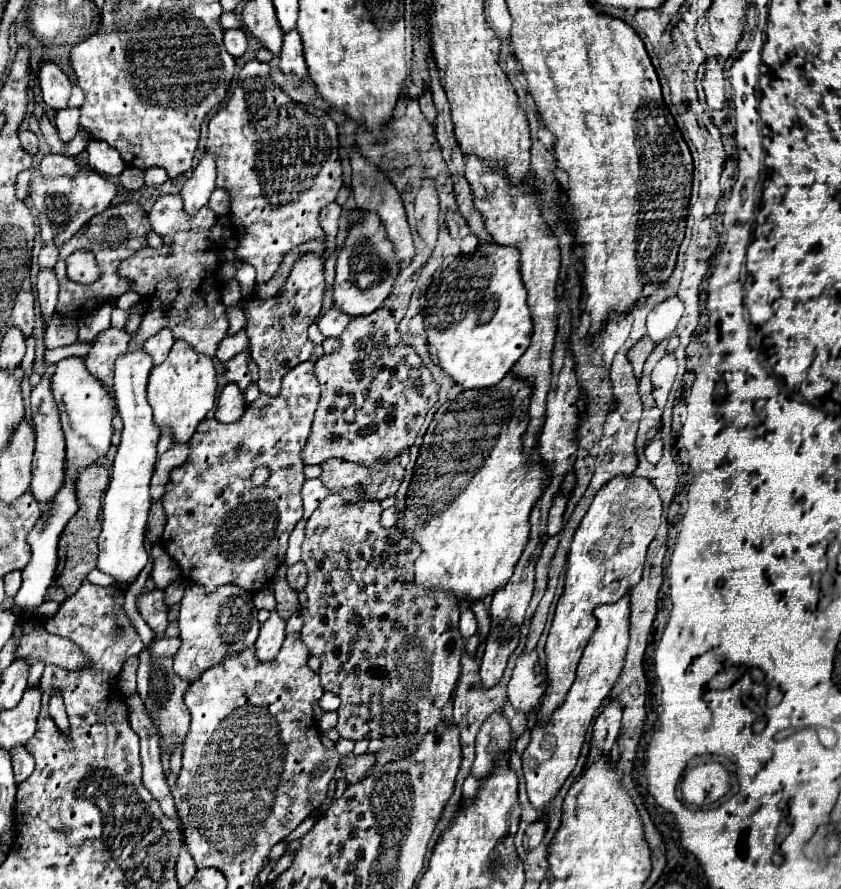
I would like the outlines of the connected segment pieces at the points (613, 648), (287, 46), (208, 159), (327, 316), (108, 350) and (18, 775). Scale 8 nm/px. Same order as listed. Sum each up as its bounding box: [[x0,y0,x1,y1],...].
[[522,595,630,809],[278,31,306,77],[182,151,216,215],[318,305,350,337],[86,327,130,389],[10,747,34,783]]

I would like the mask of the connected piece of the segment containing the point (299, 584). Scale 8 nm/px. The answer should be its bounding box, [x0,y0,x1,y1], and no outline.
[286,563,306,591]

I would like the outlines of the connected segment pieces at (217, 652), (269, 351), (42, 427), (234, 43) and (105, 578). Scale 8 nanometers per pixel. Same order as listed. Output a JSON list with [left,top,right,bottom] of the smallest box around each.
[[174,583,260,681],[242,253,326,397],[32,365,64,503],[224,29,248,57],[87,568,114,586]]

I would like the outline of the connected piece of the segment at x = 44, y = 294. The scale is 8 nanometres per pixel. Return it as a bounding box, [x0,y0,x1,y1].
[36,269,58,321]

